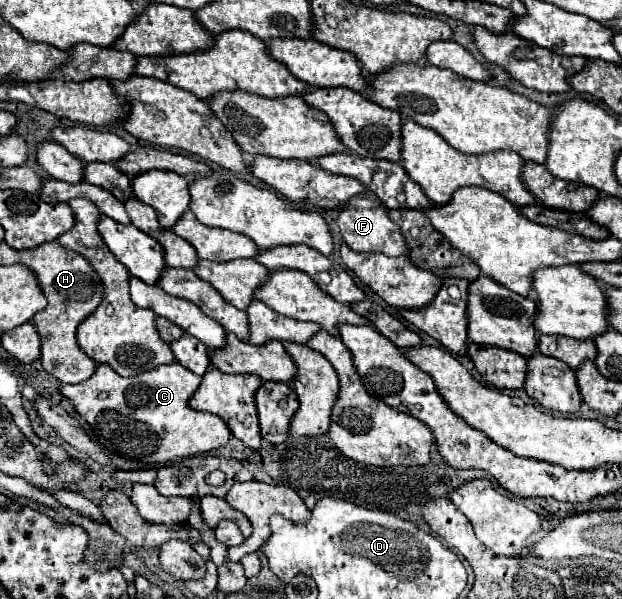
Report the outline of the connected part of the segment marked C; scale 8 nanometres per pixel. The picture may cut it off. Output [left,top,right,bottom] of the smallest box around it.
[58,362,232,470]

